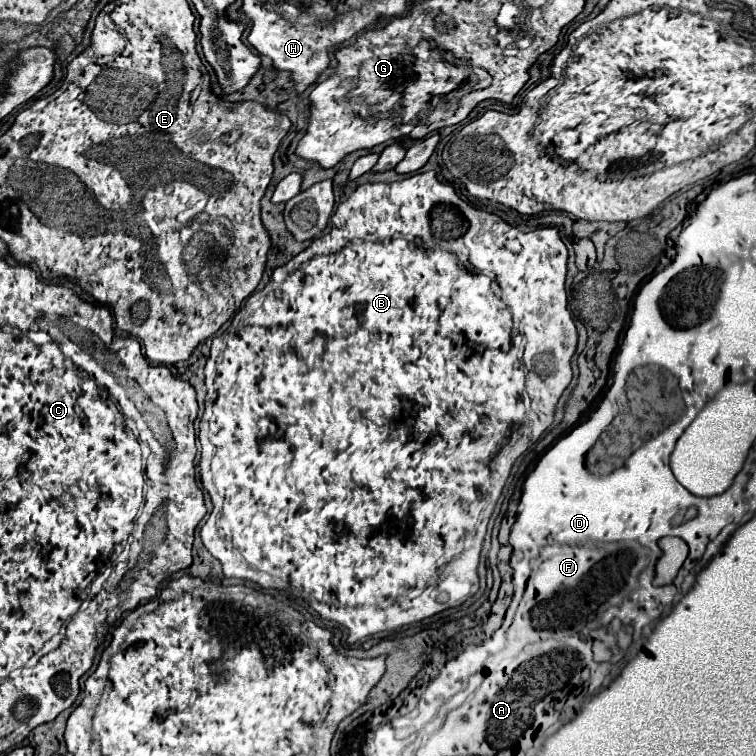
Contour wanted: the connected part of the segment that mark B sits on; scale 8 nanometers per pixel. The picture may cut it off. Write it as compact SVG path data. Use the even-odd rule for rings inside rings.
M435 172L413 174L391 184L367 182L341 202L331 216L331 230L315 238L309 248L293 256L287 264L275 268L269 284L261 292L255 292L233 316L229 328L211 341L209 360L205 364L205 414L199 424L199 442L203 446L199 470L209 496L221 496L211 498L214 507L201 528L203 544L215 556L217 562L213 563L220 566L218 580L251 581L261 588L285 590L295 598L299 598L301 592L301 600L307 600L321 618L333 620L349 630L348 644L356 643L363 636L419 622L473 596L479 589L477 570L487 525L511 472L509 468L529 444L537 442L553 424L555 404L571 382L571 356L577 348L577 330L565 290L567 256L567 246L555 226L543 226L541 232L521 232L497 214L477 210L463 202L453 184L441 184ZM451 208L455 208L461 218L451 218L451 214L457 214ZM441 216L447 216L447 224L437 224Z

